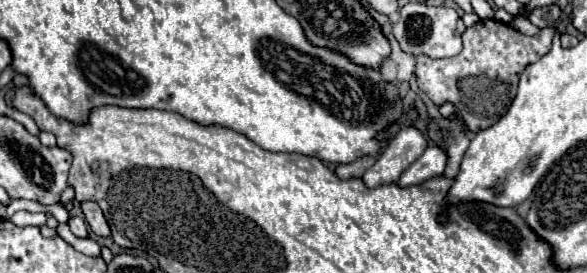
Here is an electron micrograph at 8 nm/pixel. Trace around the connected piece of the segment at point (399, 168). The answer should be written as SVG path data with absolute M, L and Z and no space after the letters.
M403 127L391 145L381 153L377 163L369 167L363 175L367 187L379 187L385 183L395 183L401 173L427 149L429 139L415 127Z

